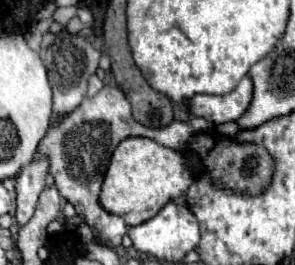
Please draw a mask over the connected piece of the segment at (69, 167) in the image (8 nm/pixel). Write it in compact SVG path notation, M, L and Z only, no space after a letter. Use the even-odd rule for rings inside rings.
M104 85L102 91L96 93L92 99L84 97L76 111L70 111L68 115L60 117L56 123L50 125L48 133L44 135L38 147L38 153L50 161L48 173L54 177L56 189L66 201L70 201L76 207L76 213L94 229L96 241L106 247L118 247L128 231L128 225L120 215L108 213L98 199L104 173L108 169L114 149L126 137L150 137L166 147L186 149L186 143L190 141L192 135L194 129L190 127L190 123L182 123L176 119L160 129L140 125L138 121L134 121L130 103L126 101L122 89L118 85Z

